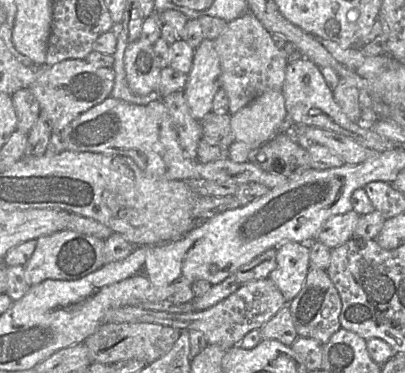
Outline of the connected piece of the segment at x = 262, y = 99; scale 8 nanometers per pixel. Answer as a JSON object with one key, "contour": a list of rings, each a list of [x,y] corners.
{"contour":[[[270,90],[231,114],[230,125],[235,141],[255,149],[276,134],[286,119],[282,90]]]}

